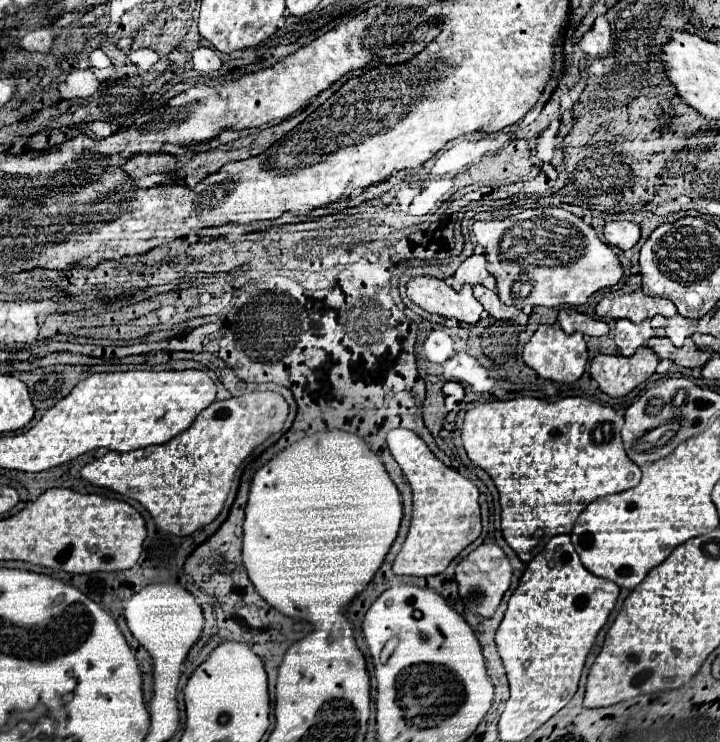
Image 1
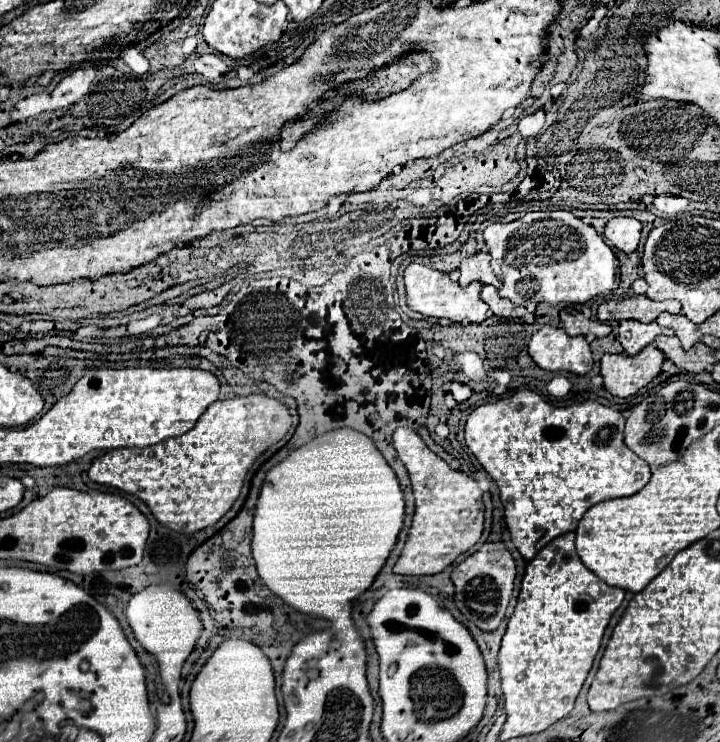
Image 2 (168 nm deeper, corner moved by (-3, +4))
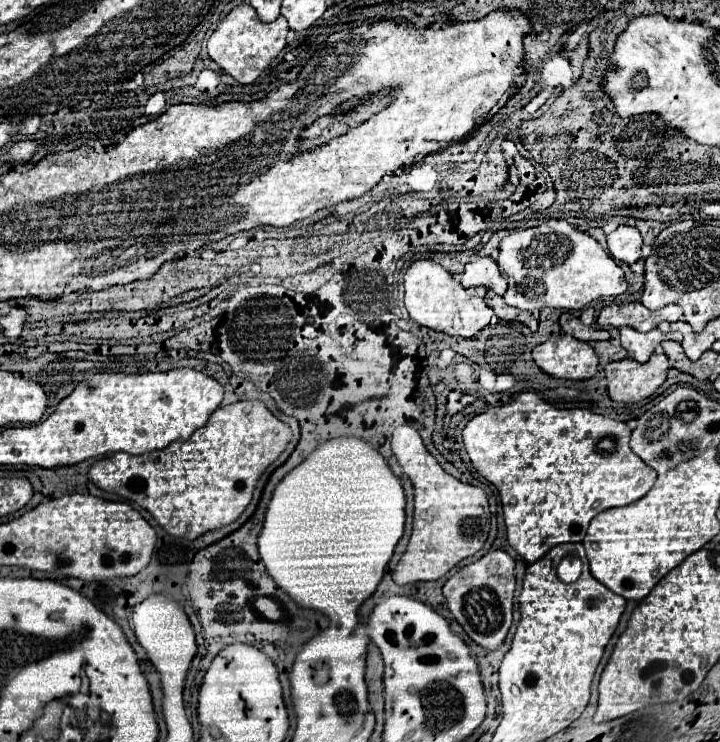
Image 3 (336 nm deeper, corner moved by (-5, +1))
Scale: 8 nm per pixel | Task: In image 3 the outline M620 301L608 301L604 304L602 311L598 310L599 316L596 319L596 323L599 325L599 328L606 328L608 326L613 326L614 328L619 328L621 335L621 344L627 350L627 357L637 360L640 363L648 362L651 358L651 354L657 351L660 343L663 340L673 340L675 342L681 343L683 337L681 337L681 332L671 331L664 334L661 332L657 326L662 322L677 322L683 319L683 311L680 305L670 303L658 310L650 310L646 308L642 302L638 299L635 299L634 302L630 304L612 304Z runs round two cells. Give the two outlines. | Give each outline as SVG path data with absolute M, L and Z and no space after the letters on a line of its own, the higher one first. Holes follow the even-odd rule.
M635 299L630 304L612 304L620 301L608 301L602 311L598 310L599 316L596 323L599 328L613 326L614 328L629 327L640 332L648 332L662 322L677 322L683 319L683 311L680 305L670 303L658 310L646 308L642 302Z
M658 327L644 333L634 328L620 328L621 344L627 350L627 357L640 363L648 362L651 354L657 351L663 340L673 340L681 343L681 332L671 331L664 334Z

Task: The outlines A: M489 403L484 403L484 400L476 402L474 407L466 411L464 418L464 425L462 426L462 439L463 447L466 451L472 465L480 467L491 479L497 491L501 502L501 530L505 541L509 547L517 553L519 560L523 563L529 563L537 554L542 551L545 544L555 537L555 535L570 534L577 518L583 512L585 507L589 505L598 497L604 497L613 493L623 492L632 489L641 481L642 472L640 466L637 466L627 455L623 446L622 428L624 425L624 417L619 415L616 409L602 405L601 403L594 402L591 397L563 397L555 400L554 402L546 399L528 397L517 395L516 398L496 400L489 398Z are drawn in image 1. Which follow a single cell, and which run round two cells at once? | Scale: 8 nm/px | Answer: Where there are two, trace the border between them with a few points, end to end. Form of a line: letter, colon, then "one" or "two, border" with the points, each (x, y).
A: one

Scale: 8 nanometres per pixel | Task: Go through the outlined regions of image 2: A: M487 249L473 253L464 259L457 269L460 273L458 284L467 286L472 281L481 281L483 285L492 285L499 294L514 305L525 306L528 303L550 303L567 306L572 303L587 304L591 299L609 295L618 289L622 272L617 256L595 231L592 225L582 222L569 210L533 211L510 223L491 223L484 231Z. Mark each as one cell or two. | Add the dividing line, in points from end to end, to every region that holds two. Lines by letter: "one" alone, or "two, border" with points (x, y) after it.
A: two, border (487, 249), (490, 255), (491, 269), (502, 282), (499, 289)

